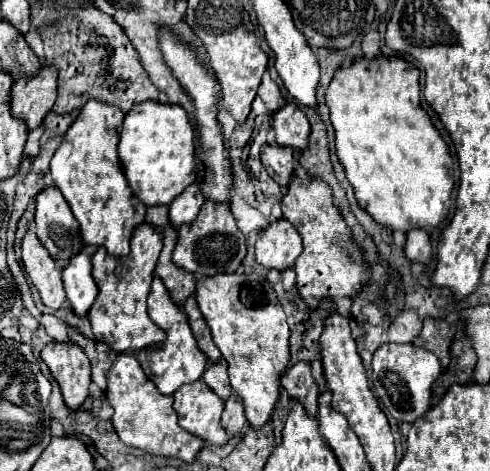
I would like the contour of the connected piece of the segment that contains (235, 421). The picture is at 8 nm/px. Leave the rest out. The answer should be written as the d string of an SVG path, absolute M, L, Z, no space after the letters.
M232 394L228 400L226 400L226 406L224 406L224 414L222 414L222 426L226 428L228 434L236 436L240 434L242 426L246 424L246 416L244 416L244 406L242 406L242 400Z

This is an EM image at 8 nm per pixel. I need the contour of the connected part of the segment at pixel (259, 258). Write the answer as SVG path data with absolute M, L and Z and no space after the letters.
M282 218L274 224L268 224L268 228L260 232L256 242L256 262L268 270L284 272L294 266L300 250L300 234L290 228L288 220Z

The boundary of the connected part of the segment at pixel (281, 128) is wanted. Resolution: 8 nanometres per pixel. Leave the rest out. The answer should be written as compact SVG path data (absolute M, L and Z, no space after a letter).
M284 106L272 114L272 128L280 146L306 150L310 138L310 122L298 106Z

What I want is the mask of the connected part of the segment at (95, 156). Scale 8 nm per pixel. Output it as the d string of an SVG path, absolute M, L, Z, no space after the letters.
M88 100L84 112L78 114L68 128L64 142L52 156L52 178L64 194L74 218L80 224L84 244L104 246L112 256L126 256L130 252L130 238L134 230L144 224L146 206L138 200L126 180L122 162L118 158L118 140L124 112L98 100Z

